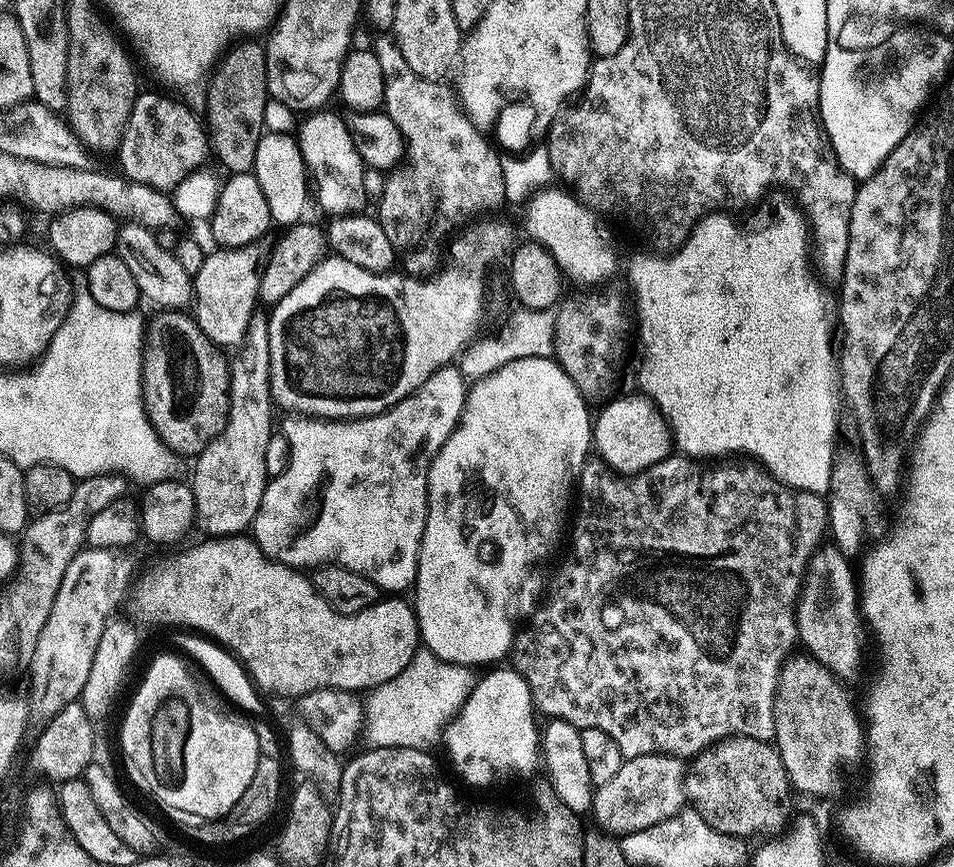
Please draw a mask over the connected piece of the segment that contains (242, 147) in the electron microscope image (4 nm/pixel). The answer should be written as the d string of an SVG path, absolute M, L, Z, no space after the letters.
M248 42L240 47L211 73L207 81L209 84L206 131L210 141L210 152L213 157L217 156L221 166L229 168L227 171L232 174L253 171L255 151L260 137L266 132L264 115L268 112L268 104L270 105L268 63L264 48L256 45L256 42Z

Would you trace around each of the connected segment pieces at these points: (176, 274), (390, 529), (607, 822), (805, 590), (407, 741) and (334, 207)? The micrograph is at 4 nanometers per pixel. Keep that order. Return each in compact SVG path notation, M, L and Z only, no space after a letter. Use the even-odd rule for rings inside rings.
M131 222L125 223L118 232L118 254L126 266L130 266L130 274L134 274L134 282L138 282L138 290L145 301L149 300L160 310L184 310L190 304L190 293L194 288L193 277L182 270L182 262L171 251L156 244L157 233L150 228L140 227Z
M456 366L434 370L434 374L430 374L430 378L426 378L426 382L422 382L422 386L418 386L418 390L414 390L406 398L402 398L402 402L398 402L393 408L387 408L386 411L379 412L376 416L362 416L349 421L326 420L302 415L288 418L292 420L286 421L282 428L282 434L288 440L288 465L282 474L269 479L268 485L264 487L260 509L256 512L250 525L251 535L261 550L271 560L277 560L279 564L289 564L291 568L315 570L321 566L335 566L354 570L358 574L370 578L370 582L374 582L377 588L388 594L403 593L400 592L403 588L411 589L416 583L418 554L428 513L428 471L438 450L442 450L446 438L450 438L450 434L456 429L460 415L464 413L464 400L468 396L469 385L464 384L465 373L461 372L456 369Z
M657 754L625 760L610 782L595 789L590 811L591 818L596 819L595 827L611 837L619 838L679 815L686 804L685 771L685 765L675 756Z
M835 543L818 547L808 560L808 571L794 604L799 643L804 643L807 654L839 678L850 675L860 664L862 614L858 609L858 580L848 564L849 557Z
M418 650L414 654L414 658L410 662L410 666L406 666L406 670L402 670L402 674L398 674L398 678L390 678L390 682L379 684L376 688L371 689L367 693L368 701L365 699L362 704L362 736L369 741L367 742L373 748L423 748L427 749L428 744L432 744L441 739L444 734L444 729L455 719L460 713L460 708L468 701L468 695L472 692L472 687L475 686L477 677L472 676L473 669L463 664L451 664L442 658L438 658L433 652L427 650Z
M316 110L300 124L300 143L302 158L305 160L307 174L314 185L314 200L320 203L329 217L355 216L363 213L367 204L370 204L366 192L364 172L366 165L364 159L352 141L345 117L335 116L329 110Z

